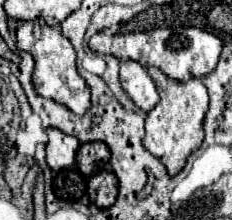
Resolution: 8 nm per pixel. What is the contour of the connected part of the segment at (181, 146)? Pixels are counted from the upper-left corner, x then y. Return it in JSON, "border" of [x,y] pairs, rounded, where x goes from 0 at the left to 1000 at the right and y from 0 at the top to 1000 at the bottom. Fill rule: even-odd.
{"border":[[[651,309],[642,345],[659,355],[677,418],[694,436],[694,455],[668,473],[668,491],[634,518],[625,536],[625,627],[616,627],[616,664],[625,682],[642,682],[668,718],[694,727],[694,745],[720,764],[728,800],[772,791],[797,745],[806,718],[866,664],[875,645],[875,536],[892,509],[892,400],[875,391],[866,364],[815,364],[797,382],[772,382],[720,345],[703,345],[703,327],[685,327],[685,309]]]}

